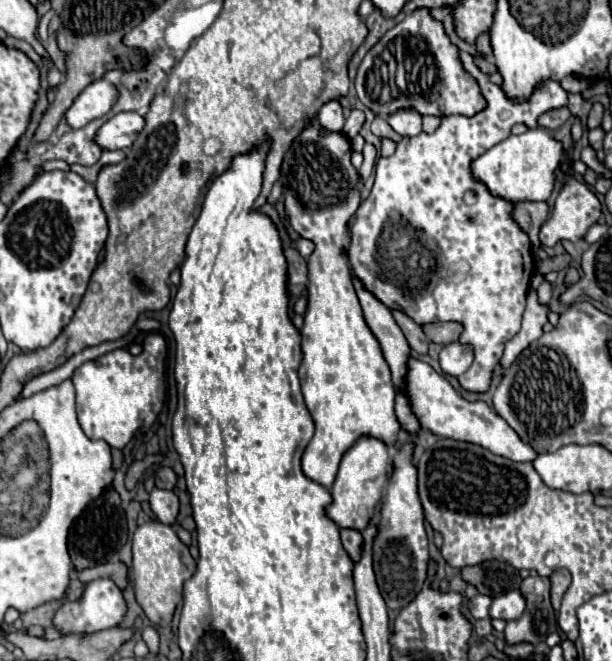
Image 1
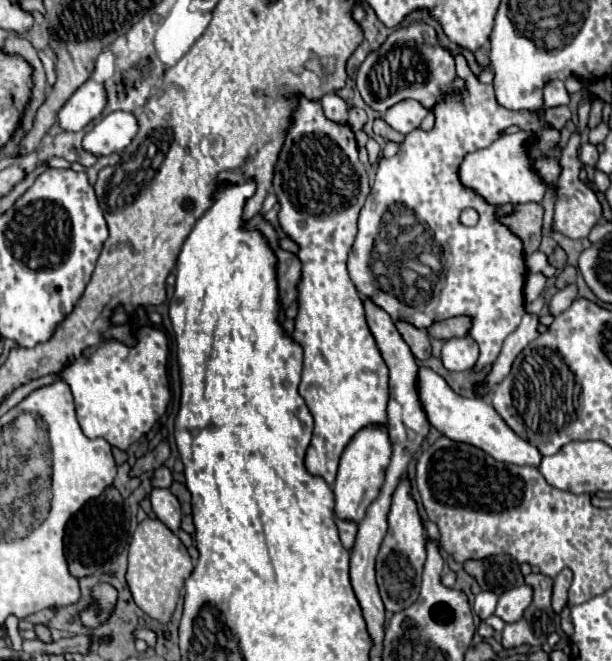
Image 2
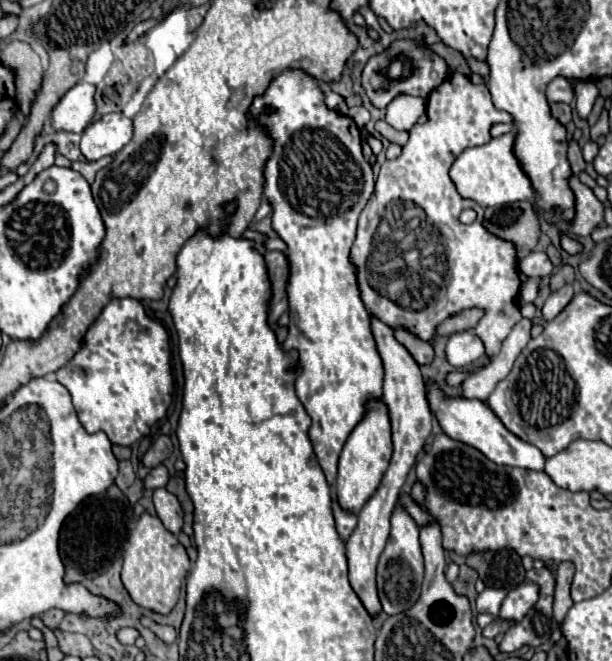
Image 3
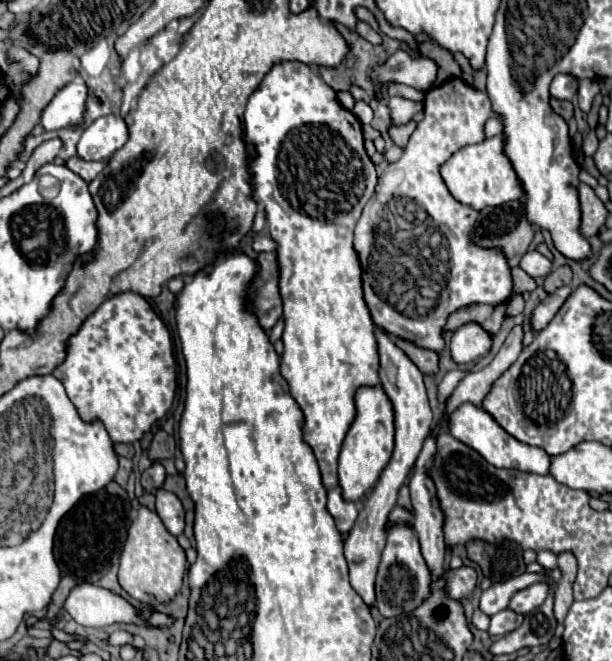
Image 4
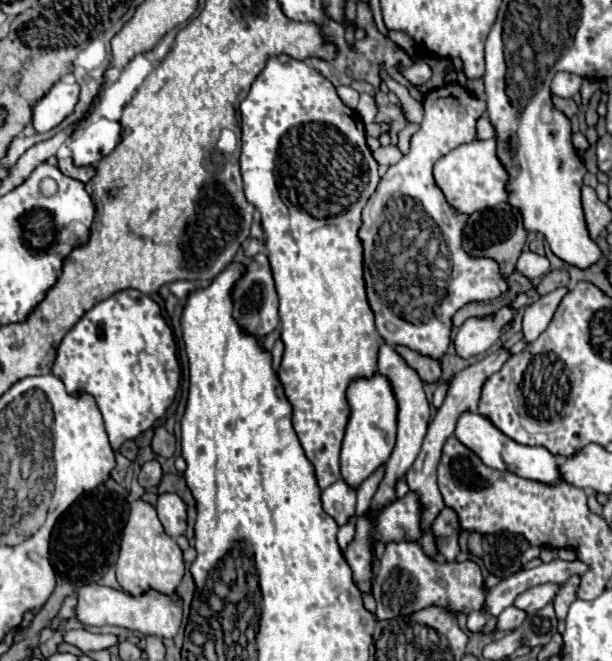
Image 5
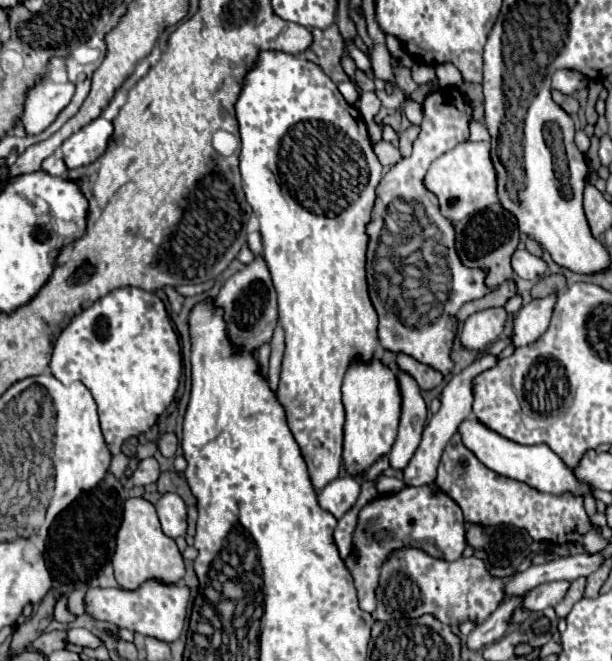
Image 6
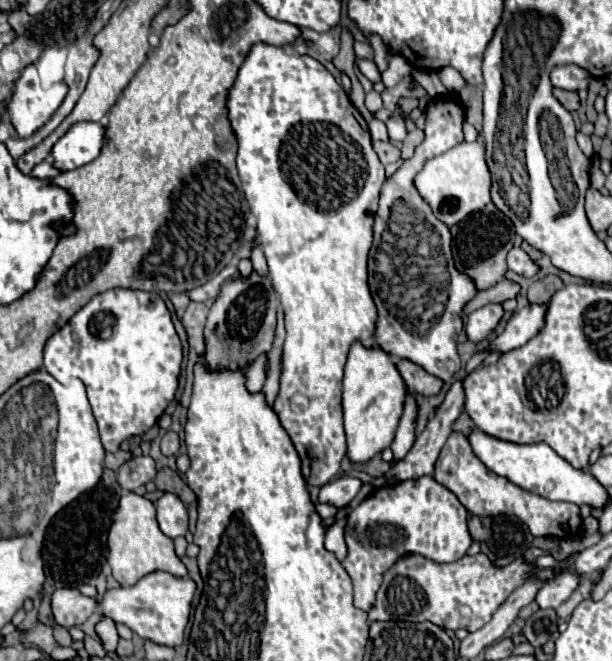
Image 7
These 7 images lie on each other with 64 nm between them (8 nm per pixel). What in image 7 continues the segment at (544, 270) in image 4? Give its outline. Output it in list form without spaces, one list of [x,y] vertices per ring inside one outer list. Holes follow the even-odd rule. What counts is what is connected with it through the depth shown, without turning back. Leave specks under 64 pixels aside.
[[[514,246],[508,252],[508,268],[514,270],[516,274],[520,274],[520,276],[534,276],[536,270],[538,270],[534,266],[534,262],[528,258],[528,254],[522,248],[518,248],[518,246]]]

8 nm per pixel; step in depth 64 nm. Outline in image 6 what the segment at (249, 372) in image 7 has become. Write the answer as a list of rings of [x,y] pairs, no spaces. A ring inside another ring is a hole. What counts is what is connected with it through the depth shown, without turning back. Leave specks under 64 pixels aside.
[[[264,344],[258,352],[256,352],[256,360],[258,360],[258,374],[266,376],[268,370],[268,356],[270,356],[270,346]]]

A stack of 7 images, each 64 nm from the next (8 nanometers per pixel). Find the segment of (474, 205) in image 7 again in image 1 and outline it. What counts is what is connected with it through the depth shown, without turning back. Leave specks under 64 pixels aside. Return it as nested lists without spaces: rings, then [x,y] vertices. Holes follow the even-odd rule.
[[[542,128],[526,130],[518,136],[508,136],[484,154],[472,160],[470,174],[476,182],[484,184],[496,198],[504,198],[512,204],[526,200],[546,200],[554,188],[554,172],[560,166],[562,146],[554,136]]]

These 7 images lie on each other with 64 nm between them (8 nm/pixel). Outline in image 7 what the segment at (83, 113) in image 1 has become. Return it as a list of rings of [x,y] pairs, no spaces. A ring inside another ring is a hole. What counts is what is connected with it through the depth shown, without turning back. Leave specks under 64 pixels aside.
[[[22,72],[10,100],[6,102],[6,114],[16,130],[16,136],[32,136],[56,112],[66,92],[68,88],[64,82],[44,88],[38,72],[32,76],[26,76],[26,72]]]

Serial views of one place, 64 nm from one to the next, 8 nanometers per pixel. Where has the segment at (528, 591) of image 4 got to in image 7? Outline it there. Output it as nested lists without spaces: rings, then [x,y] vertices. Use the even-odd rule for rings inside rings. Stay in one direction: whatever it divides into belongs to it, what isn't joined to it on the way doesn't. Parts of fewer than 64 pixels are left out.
[[[564,572],[558,578],[552,578],[544,584],[544,588],[536,596],[536,602],[540,604],[540,608],[558,608],[564,600],[572,596],[580,580],[582,576],[576,576],[574,572]]]

